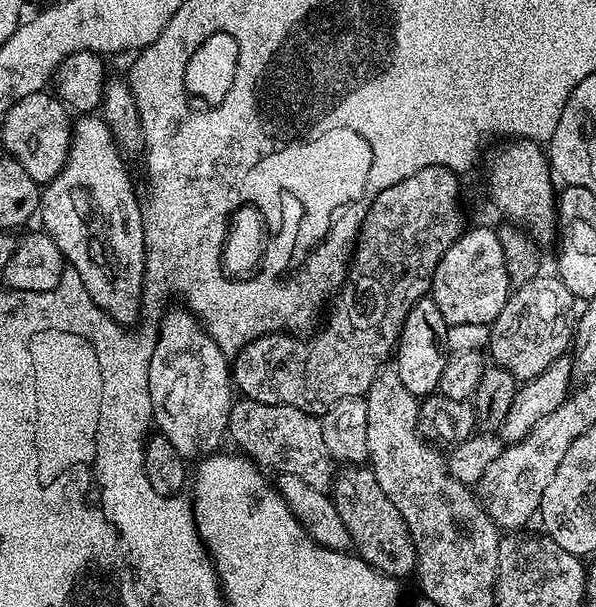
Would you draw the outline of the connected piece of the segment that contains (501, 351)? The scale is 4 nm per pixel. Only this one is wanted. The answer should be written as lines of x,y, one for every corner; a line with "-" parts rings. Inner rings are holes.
551,274
535,275
533,279
526,281
526,285
515,288
509,294
506,305
502,305
502,313
498,313
496,320
490,324
486,344
487,354
490,359
492,354
491,362
495,366
506,369
506,373
510,373
517,381
527,381
538,377
538,373
546,373
551,363
558,361
558,357
566,354
574,343
574,312
577,310
578,300
570,293
570,289
566,289
559,274

